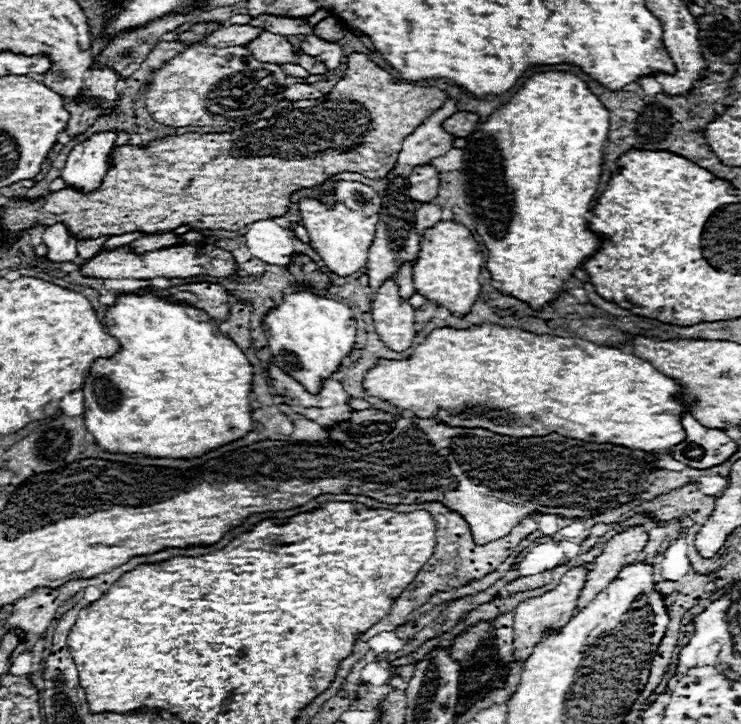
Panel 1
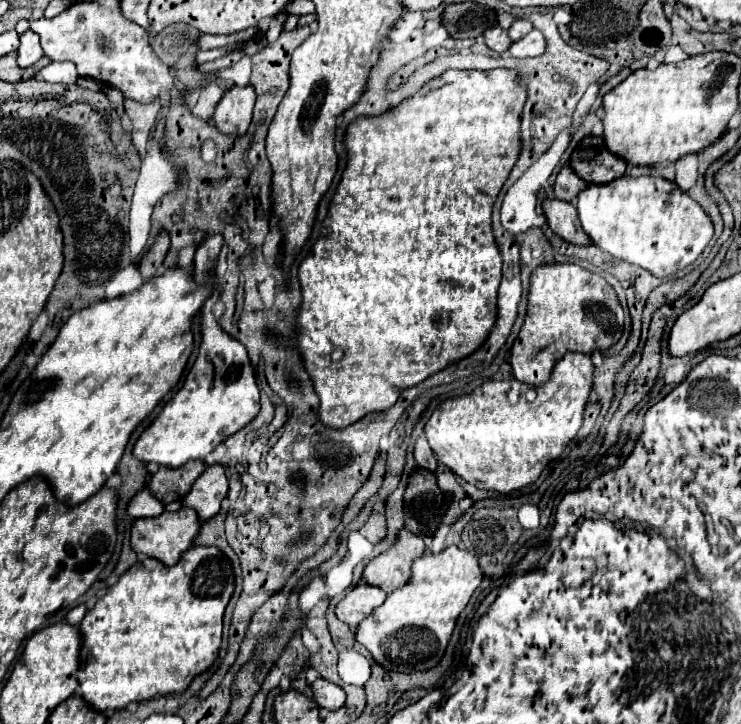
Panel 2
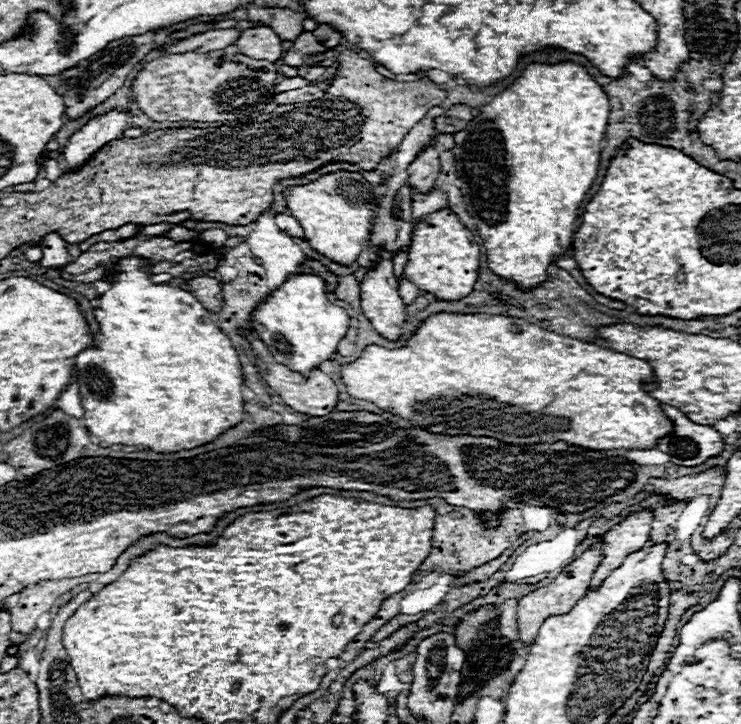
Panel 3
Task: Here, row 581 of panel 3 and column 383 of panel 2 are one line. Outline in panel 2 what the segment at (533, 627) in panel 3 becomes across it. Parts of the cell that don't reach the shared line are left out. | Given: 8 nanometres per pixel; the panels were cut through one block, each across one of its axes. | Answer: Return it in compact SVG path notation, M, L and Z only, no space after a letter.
M402 530L398 534L396 546L392 546L386 554L374 558L364 568L364 580L376 588L382 588L384 592L394 592L396 588L402 588L408 584L408 578L412 574L412 564L420 556L424 556L426 546L422 538L414 536L408 530Z

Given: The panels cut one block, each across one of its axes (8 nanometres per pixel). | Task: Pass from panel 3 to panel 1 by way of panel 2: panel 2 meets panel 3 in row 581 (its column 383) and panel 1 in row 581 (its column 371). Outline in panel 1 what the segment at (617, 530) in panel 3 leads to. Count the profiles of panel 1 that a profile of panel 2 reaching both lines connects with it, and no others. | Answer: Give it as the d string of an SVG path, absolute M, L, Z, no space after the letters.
M626 528L624 532L616 534L610 542L606 542L604 552L596 558L596 562L592 564L592 570L586 574L586 582L574 612L580 612L608 584L612 584L612 580L616 580L618 572L624 566L638 562L646 546L646 540L648 540L648 534L642 528Z

